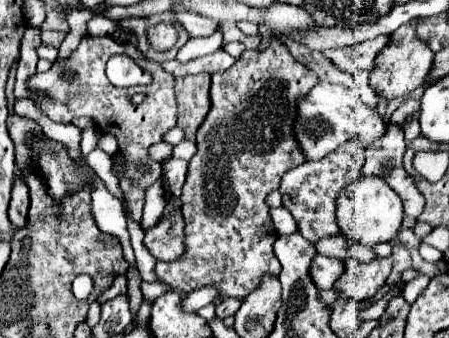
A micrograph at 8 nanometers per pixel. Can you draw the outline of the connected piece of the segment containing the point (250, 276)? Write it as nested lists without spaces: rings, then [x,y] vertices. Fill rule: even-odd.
[[[273,35],[269,37],[267,49],[259,53],[245,51],[231,69],[213,75],[211,111],[197,131],[197,153],[189,161],[189,173],[181,193],[185,253],[173,263],[157,261],[155,271],[158,281],[183,293],[191,293],[203,285],[215,285],[219,297],[213,301],[213,305],[217,307],[225,297],[243,301],[261,285],[265,275],[277,277],[281,273],[281,263],[273,253],[277,229],[273,227],[265,198],[271,191],[277,190],[285,171],[305,163],[305,157],[293,137],[293,121],[297,115],[297,97],[305,95],[315,83],[317,77],[311,73],[311,69],[297,63],[289,49]]]

